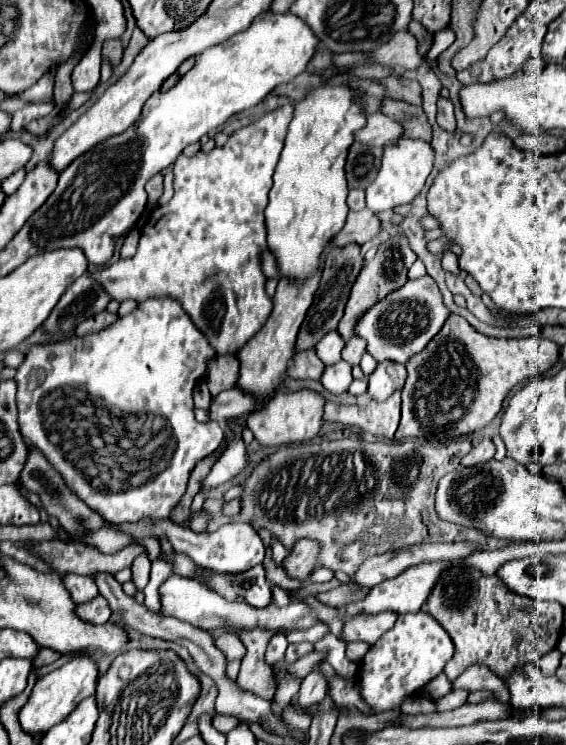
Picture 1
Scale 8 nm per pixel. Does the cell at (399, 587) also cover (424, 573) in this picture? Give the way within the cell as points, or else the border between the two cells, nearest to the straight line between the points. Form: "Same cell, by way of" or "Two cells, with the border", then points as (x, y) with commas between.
Same cell, by way of (410, 578)

